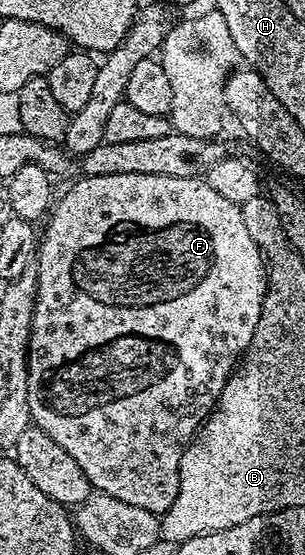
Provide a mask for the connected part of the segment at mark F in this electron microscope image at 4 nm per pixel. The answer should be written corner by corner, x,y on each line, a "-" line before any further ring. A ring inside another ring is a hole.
99,175
98,177
82,176
81,181
77,181
65,194
60,194
59,200
51,210
48,218
49,226
43,229
43,236
39,241
37,260
35,262
35,274
37,273
37,302
33,312
33,323
31,329
31,339
29,340
29,382
27,383
27,403
29,404
28,416
33,417
32,424
38,429
42,429
79,467
83,467
83,475
87,475
90,486
97,493
105,493
108,497
123,499
123,503
131,503
131,507
143,507
143,511
151,511
158,515
163,515
175,503
175,495
179,495
179,463
183,459
183,451
189,442
196,437
198,430
210,417
213,408
217,405
217,400
221,398
223,387
227,383
233,370
237,368
242,360
242,354
251,343
252,335
255,334
255,327
259,327
259,319
263,311
263,299
265,290
269,287
267,276
267,262
261,247
251,239
247,231
247,223
243,223
243,211
241,206
229,193
220,193
209,186
208,180
198,177
168,177
167,175

